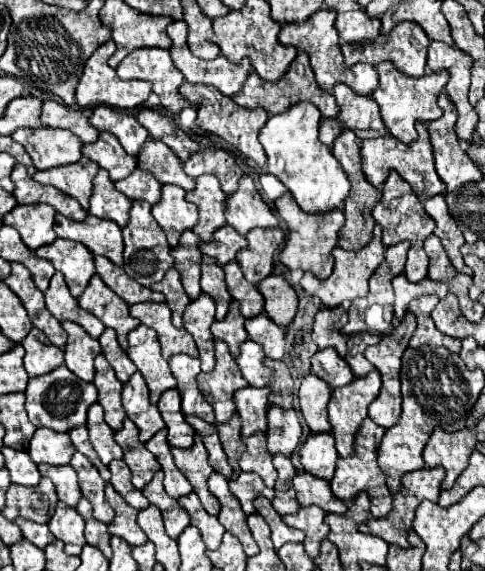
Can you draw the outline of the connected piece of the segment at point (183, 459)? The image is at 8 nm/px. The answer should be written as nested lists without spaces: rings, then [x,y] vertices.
[[[195,436],[195,444],[191,448],[171,448],[173,458],[177,468],[185,474],[185,478],[191,482],[195,494],[199,496],[203,508],[217,516],[219,514],[219,500],[215,496],[211,496],[211,492],[207,490],[207,478],[213,472],[213,468],[209,466],[209,456],[205,454],[205,446],[201,442],[201,436]]]

